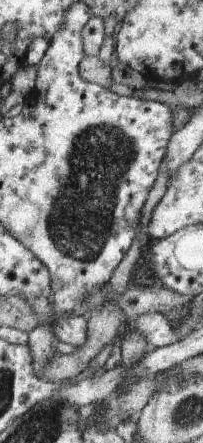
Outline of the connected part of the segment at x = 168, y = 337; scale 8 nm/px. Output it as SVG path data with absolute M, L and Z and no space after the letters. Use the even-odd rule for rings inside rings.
M159 312L142 314L140 318L136 319L133 328L136 328L154 349L167 347L176 343L179 339L169 326L168 321Z

